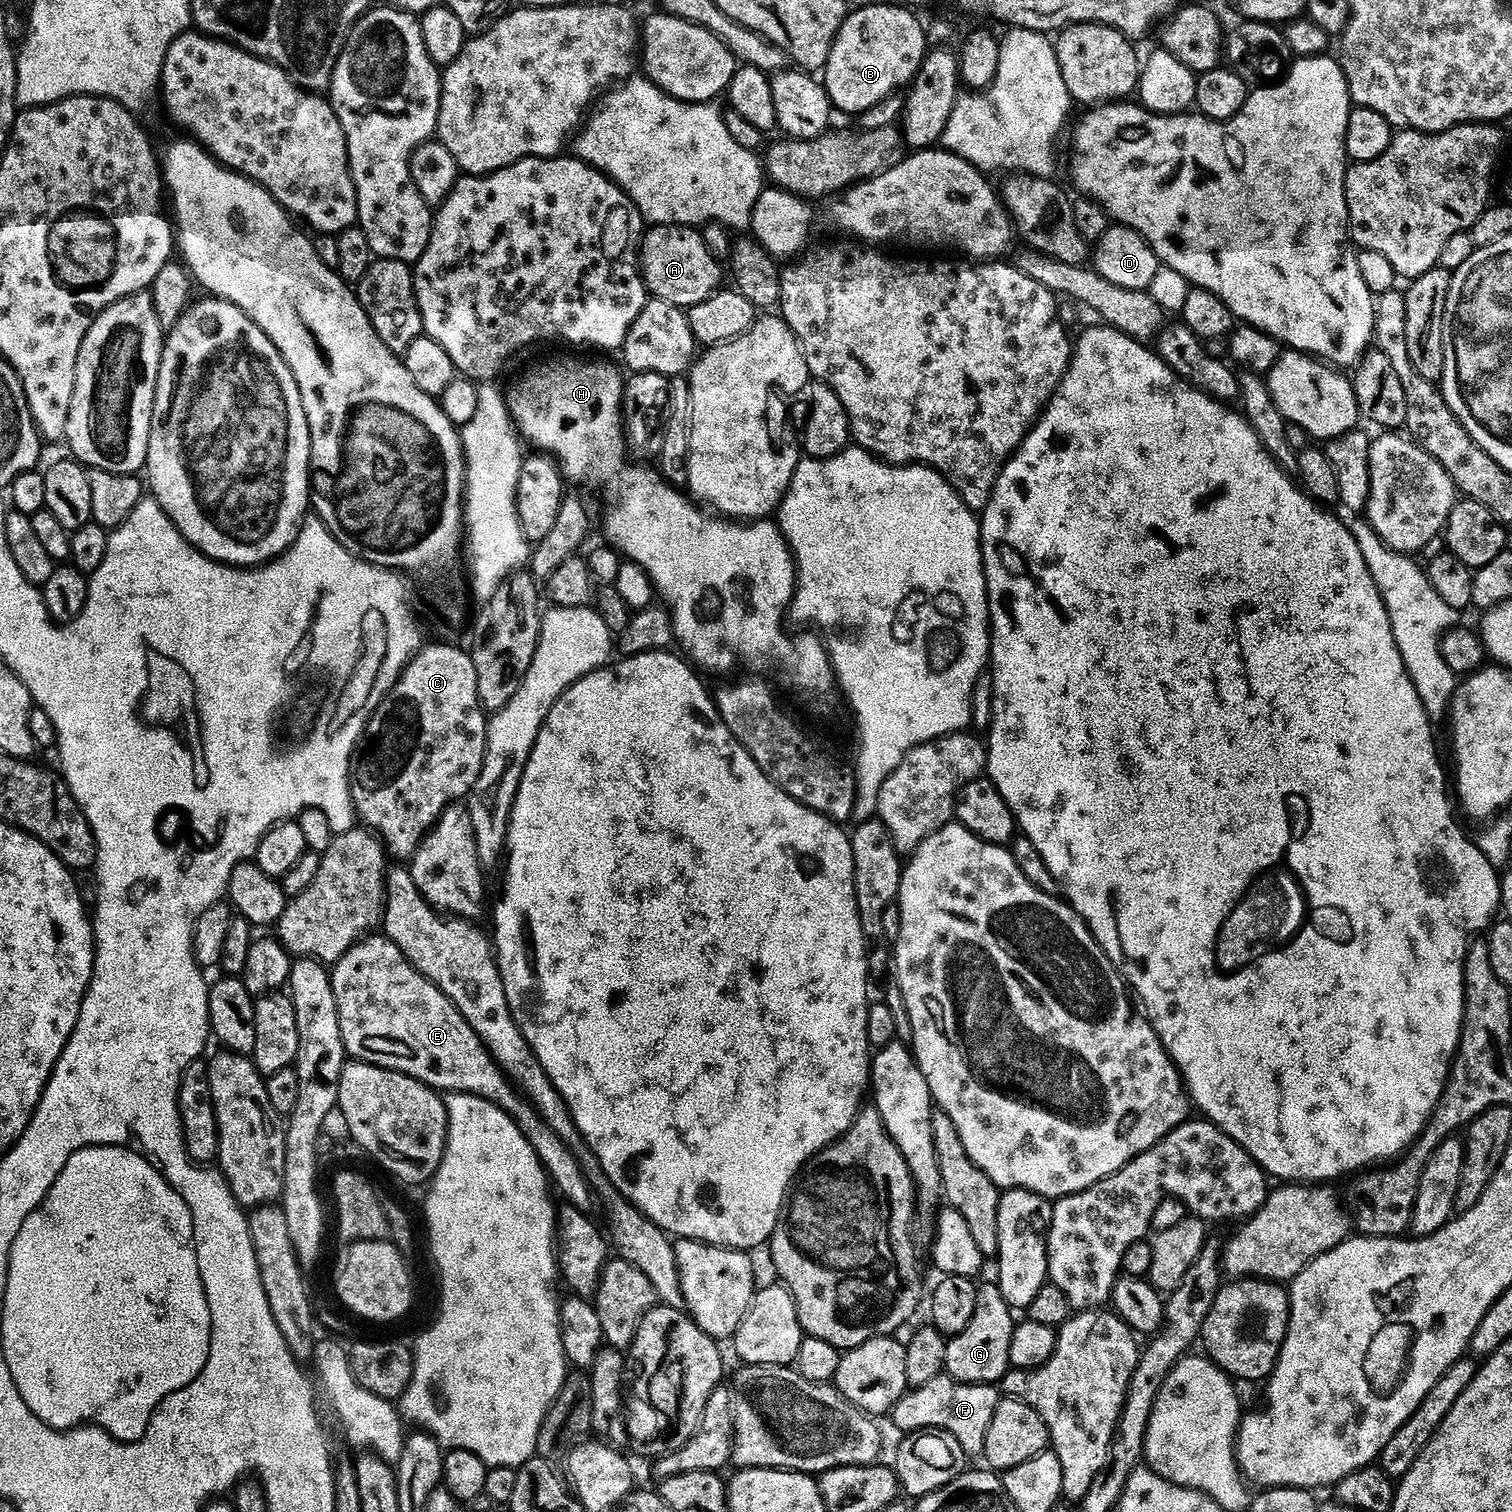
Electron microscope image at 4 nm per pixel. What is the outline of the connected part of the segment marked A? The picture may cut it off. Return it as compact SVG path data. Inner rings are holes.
M678 224L649 227L644 233L639 253L644 285L657 300L687 310L721 291L723 284L720 283L724 280L721 261L716 260L710 250L706 250L703 235L695 227Z

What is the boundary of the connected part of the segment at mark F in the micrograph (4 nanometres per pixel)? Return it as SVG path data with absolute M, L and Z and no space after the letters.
M941 1374L920 1388L905 1392L902 1399L893 1406L890 1420L893 1420L904 1434L925 1430L947 1432L960 1443L965 1457L979 1457L983 1453L987 1431L990 1430L991 1419L994 1418L1001 1399L1002 1392L999 1387L991 1384L962 1384L947 1374Z

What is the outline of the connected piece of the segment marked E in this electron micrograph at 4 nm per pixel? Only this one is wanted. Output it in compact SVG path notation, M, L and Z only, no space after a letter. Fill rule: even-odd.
M383 934L369 935L353 945L349 952L335 963L330 975L334 998L338 1002L342 1042L353 1061L406 1074L441 1094L465 1092L471 1096L484 1096L490 1102L494 1102L516 1121L522 1134L526 1134L542 1166L548 1171L549 1181L559 1193L562 1192L567 1199L565 1201L583 1212L591 1213L592 1208L595 1209L595 1193L572 1152L538 1115L531 1103L521 1098L500 1066L492 1059L492 1053L488 1051L487 1046L478 1038L478 1034L474 1034L474 1030L470 1030L466 1018L458 1014L450 998L446 998L446 994L442 994L442 990L438 990L438 986L431 984L421 972L414 970L412 963L404 957L402 950L398 950L398 946L394 946L394 942L390 942Z

